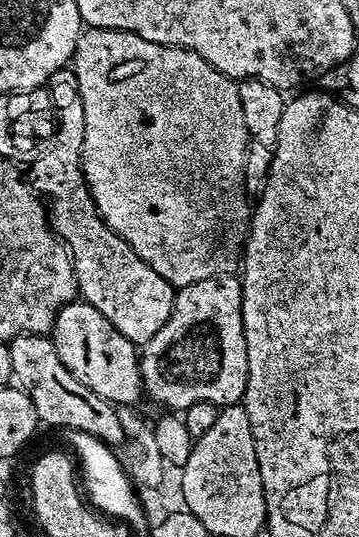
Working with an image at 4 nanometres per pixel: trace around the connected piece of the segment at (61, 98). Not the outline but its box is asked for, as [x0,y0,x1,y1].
[26,67,176,347]

